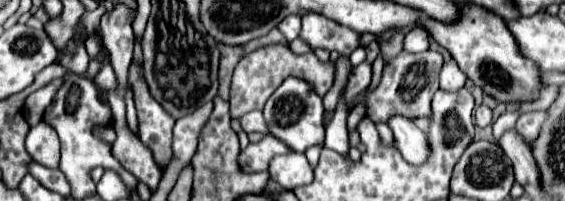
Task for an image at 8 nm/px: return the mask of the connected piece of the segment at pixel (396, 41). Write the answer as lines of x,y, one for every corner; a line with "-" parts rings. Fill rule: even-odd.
395,30
393,36
389,38
389,42
381,42
385,62
389,62
393,56
397,56
403,50
403,36
405,36
405,30

